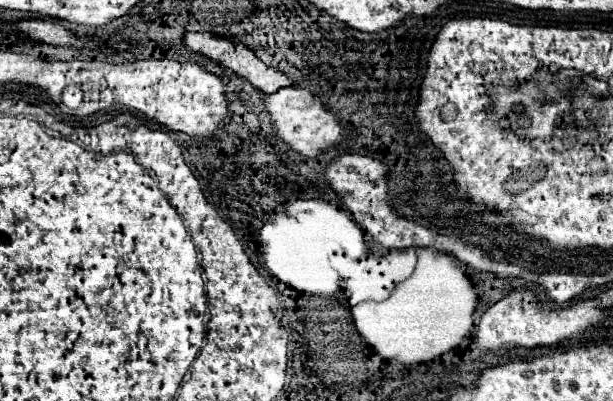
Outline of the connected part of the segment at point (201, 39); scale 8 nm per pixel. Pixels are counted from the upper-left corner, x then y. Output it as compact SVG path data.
M185 32L183 38L181 38L181 42L183 42L183 46L187 46L187 48L191 48L191 50L195 50L195 52L199 52L199 54L215 60L215 62L219 62L221 66L225 66L225 68L229 68L229 70L233 70L237 76L249 80L257 90L261 90L261 92L265 92L265 94L277 92L281 86L291 86L291 80L289 80L285 74L281 74L281 72L265 66L265 64L263 64L247 46L243 46L241 42L227 40L227 38L209 34L209 32Z

